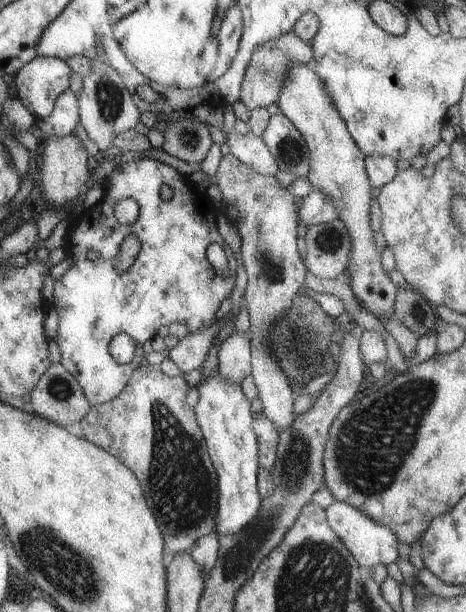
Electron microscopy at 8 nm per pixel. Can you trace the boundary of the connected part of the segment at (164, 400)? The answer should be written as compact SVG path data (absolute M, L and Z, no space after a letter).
M158 364L141 365L120 394L109 402L92 406L81 421L84 439L111 452L123 464L128 463L136 475L140 475L140 483L144 483L144 495L148 495L148 503L152 503L152 511L163 532L164 543L167 543L164 553L170 557L183 554L202 535L216 531L219 511L218 473L198 417L194 417L192 407L186 403L186 393L188 385L182 377L168 376Z

